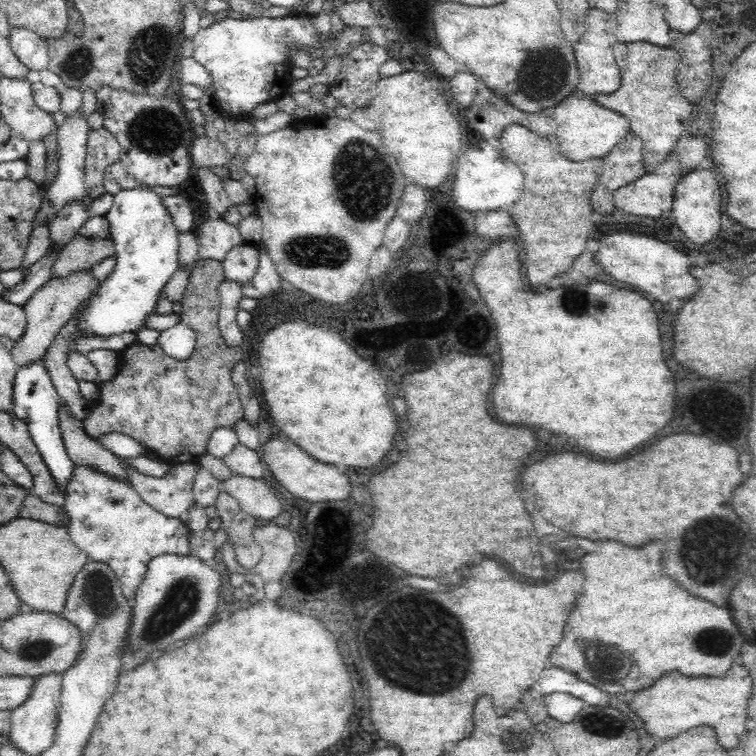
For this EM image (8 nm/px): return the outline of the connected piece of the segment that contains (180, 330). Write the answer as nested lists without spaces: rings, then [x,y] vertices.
[[[185,323],[163,330],[157,340],[157,346],[170,357],[176,360],[186,360],[194,352],[196,346],[196,333]]]

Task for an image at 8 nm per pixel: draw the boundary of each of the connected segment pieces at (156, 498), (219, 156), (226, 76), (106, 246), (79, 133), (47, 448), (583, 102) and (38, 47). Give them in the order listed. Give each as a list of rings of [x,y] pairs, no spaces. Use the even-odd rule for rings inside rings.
[[[116,457],[126,471],[128,481],[154,510],[166,516],[180,517],[192,506],[195,500],[193,484],[198,470],[197,462],[172,466],[166,476],[156,478],[138,472],[127,463],[126,458]]]
[[[197,136],[190,146],[190,157],[196,168],[210,168],[220,166],[228,168],[229,155],[226,146],[217,139],[206,136]]]
[[[287,14],[283,17],[251,17],[248,20],[233,19],[228,17],[220,22],[216,22],[208,28],[201,28],[192,41],[192,58],[198,64],[202,65],[210,78],[212,79],[213,96],[217,110],[220,110],[222,117],[231,115],[233,120],[247,118],[259,104],[273,102],[278,99],[283,89],[290,84],[292,79],[289,71],[292,64],[288,63],[288,55],[286,55],[286,42],[295,42],[299,46],[314,47],[317,43],[325,49],[334,50],[336,57],[344,58],[349,55],[362,40],[364,29],[362,27],[344,27],[337,36],[330,34],[322,39],[321,35],[316,31],[316,27],[311,21],[312,16],[298,16],[297,14]]]
[[[110,232],[106,239],[76,234],[73,240],[60,250],[58,258],[54,261],[52,274],[58,278],[58,276],[68,276],[70,272],[82,268],[92,268],[100,260],[112,254],[115,254],[115,245]]]
[[[76,111],[66,118],[66,122],[57,128],[56,139],[58,140],[58,176],[48,189],[49,204],[45,203],[40,215],[40,223],[45,218],[50,222],[54,220],[54,214],[70,200],[81,198],[87,194],[84,188],[85,158],[87,156],[87,140],[89,134],[87,120],[81,118],[80,112]]]
[[[42,354],[38,360],[17,368],[13,384],[13,399],[13,413],[20,420],[25,421],[31,439],[34,441],[42,461],[46,463],[46,471],[52,475],[52,481],[56,483],[58,491],[64,492],[64,488],[70,480],[70,476],[72,476],[72,466],[74,466],[74,463],[64,450],[59,421],[59,412],[61,410],[60,399],[59,394],[54,390],[50,373],[46,371],[45,354]]]
[[[576,90],[550,111],[557,124],[552,139],[558,152],[574,162],[603,158],[631,131],[628,120],[619,112],[594,102],[591,95]]]
[[[26,28],[10,29],[9,43],[14,55],[28,70],[45,71],[49,65],[49,48],[46,39]]]

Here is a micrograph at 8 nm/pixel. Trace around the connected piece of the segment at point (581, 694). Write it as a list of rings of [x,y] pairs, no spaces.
[[[560,668],[544,670],[540,678],[540,690],[542,694],[549,695],[553,692],[568,693],[576,698],[581,698],[586,704],[596,704],[602,700],[602,692],[596,686],[592,686],[590,681],[580,680],[580,677],[572,676]]]

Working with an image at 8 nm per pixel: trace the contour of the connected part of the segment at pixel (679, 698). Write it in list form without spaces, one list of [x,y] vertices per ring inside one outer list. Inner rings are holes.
[[[736,661],[734,666],[722,678],[698,676],[688,678],[680,672],[668,672],[656,684],[646,690],[640,690],[628,706],[642,718],[646,730],[654,738],[674,738],[684,730],[699,726],[709,726],[714,729],[722,748],[730,750],[742,736],[746,734],[744,722],[747,719],[747,708],[752,690],[752,677],[742,663]]]

